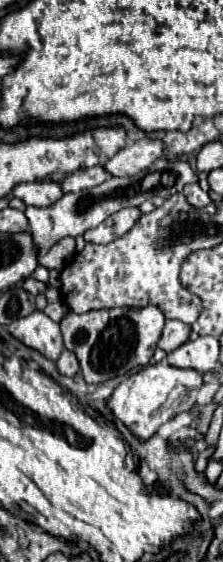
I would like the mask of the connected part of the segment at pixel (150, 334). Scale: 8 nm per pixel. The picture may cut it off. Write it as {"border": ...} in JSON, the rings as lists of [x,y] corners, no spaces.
{"border":[[[158,306],[110,308],[92,310],[86,314],[70,312],[60,322],[60,330],[64,336],[64,346],[74,350],[78,356],[84,380],[88,384],[102,384],[114,376],[124,376],[134,368],[146,366],[156,350],[164,322],[166,318]]]}

